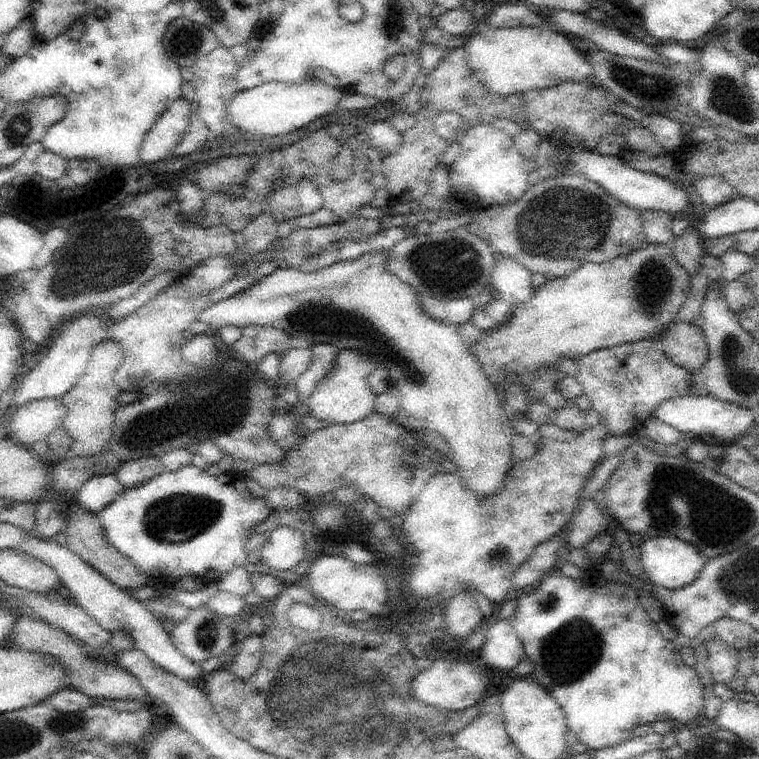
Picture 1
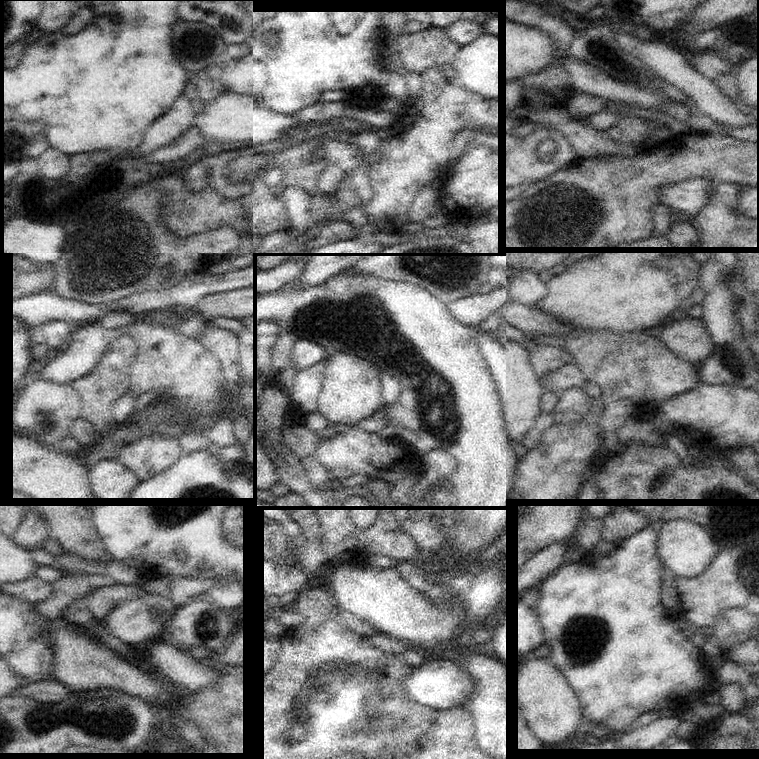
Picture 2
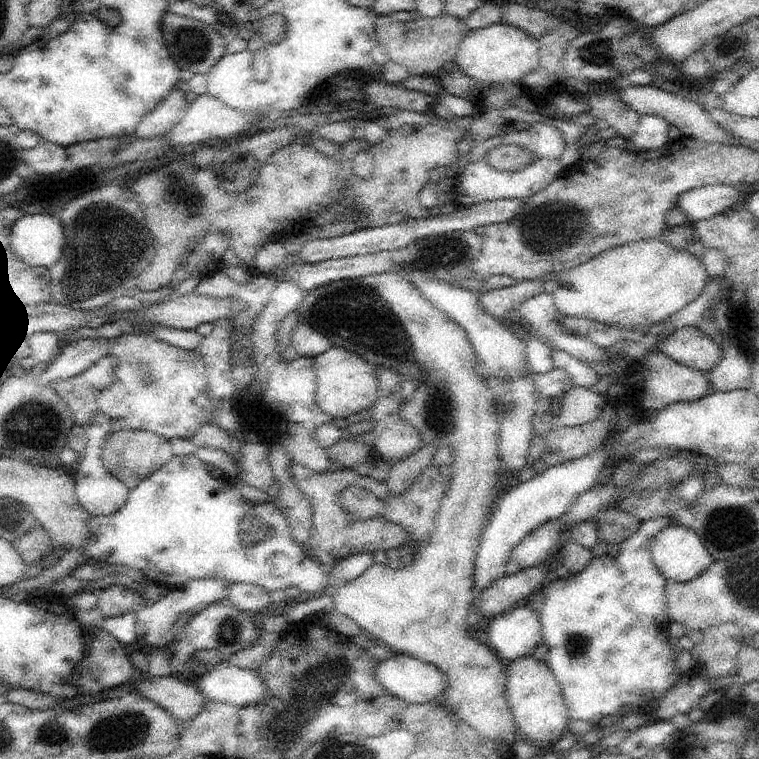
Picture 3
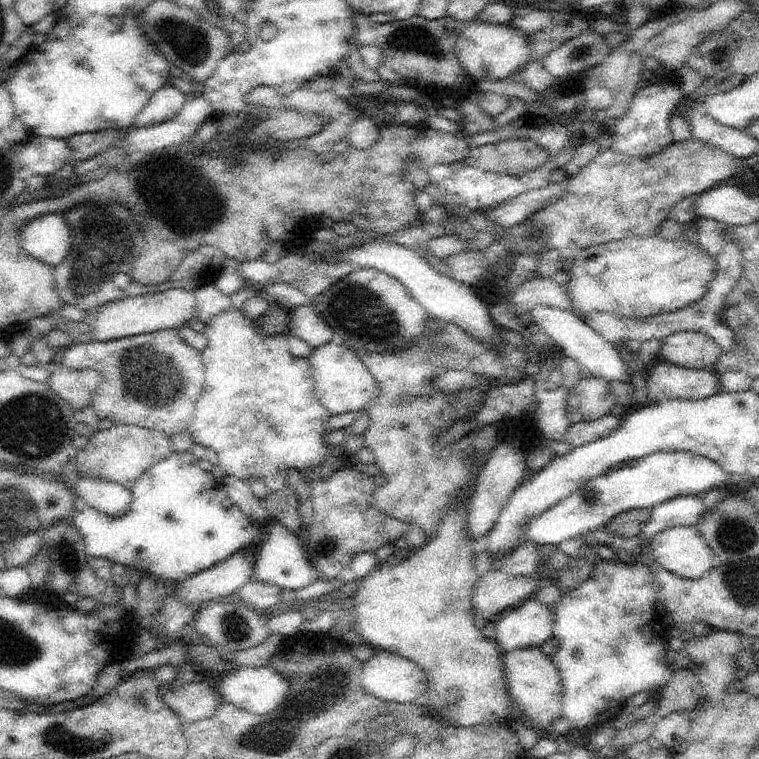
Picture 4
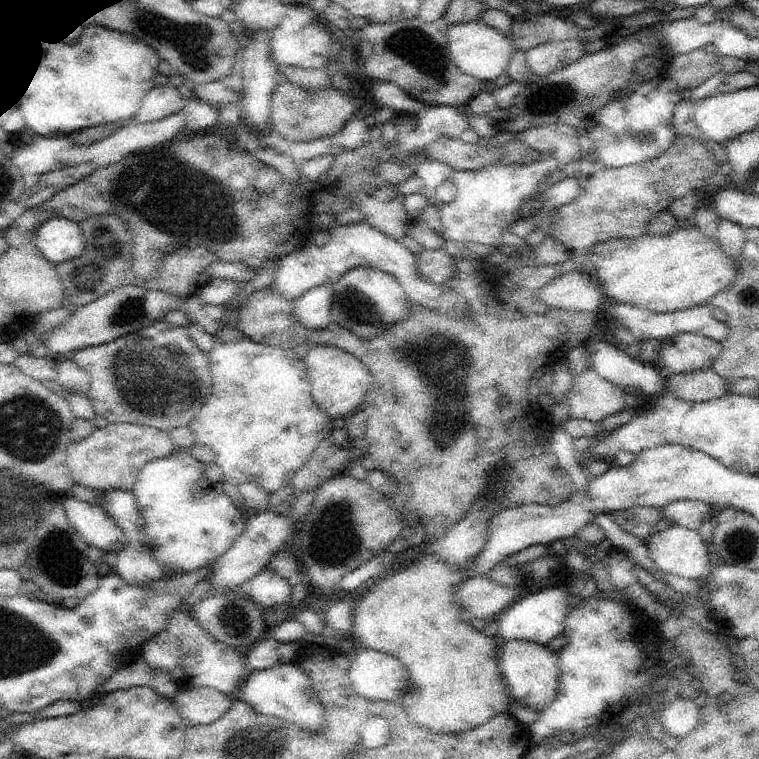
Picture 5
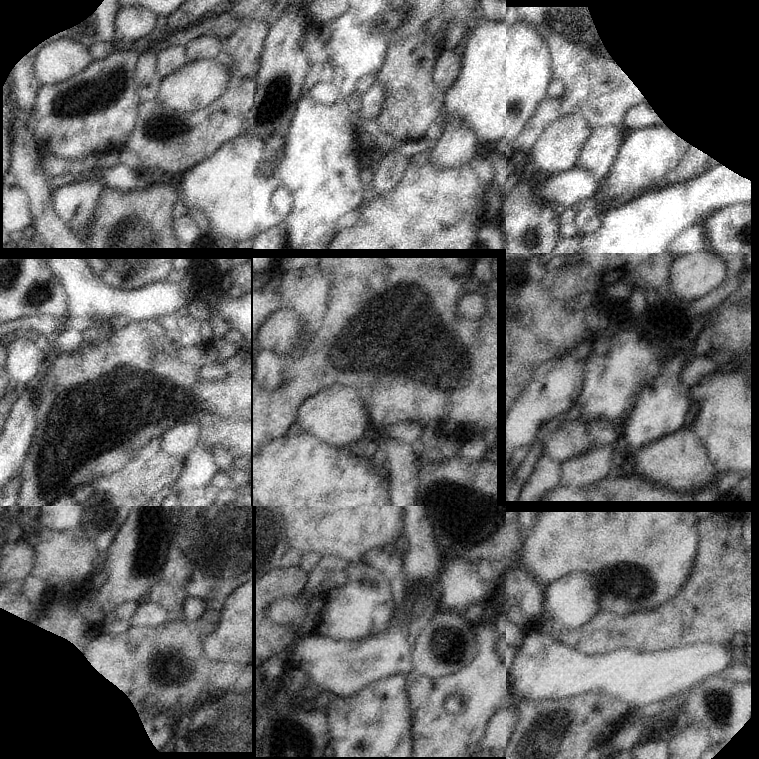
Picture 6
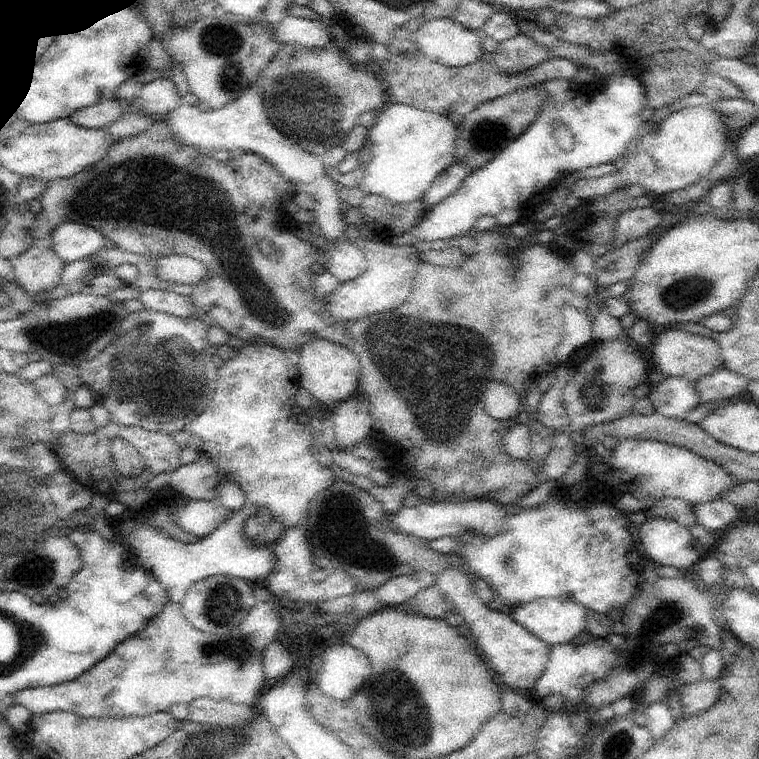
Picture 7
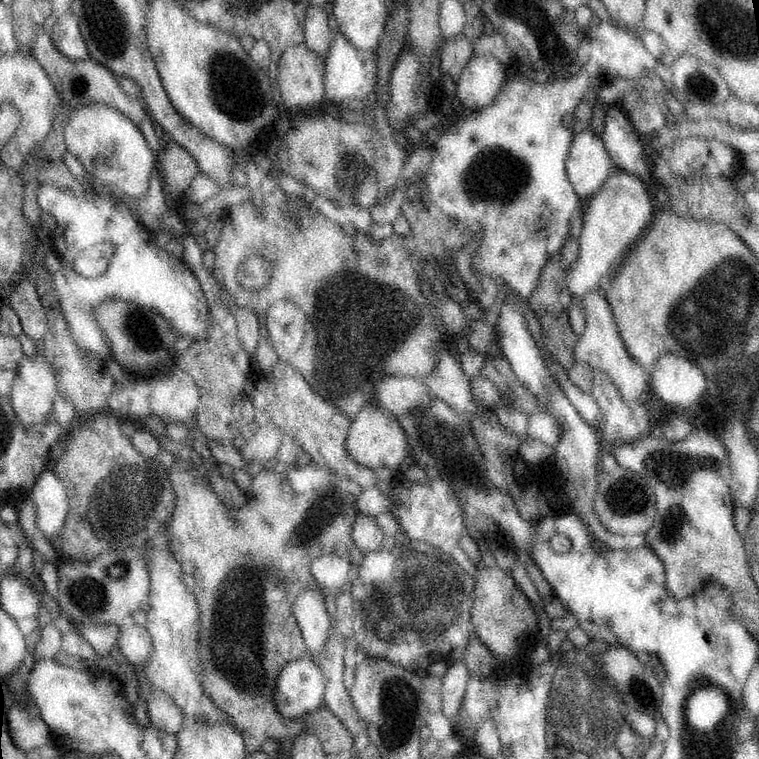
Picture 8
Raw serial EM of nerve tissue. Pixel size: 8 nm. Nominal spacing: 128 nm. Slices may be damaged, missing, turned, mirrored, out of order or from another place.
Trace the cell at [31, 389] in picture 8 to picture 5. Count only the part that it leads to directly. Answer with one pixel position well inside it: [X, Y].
[480, 51]

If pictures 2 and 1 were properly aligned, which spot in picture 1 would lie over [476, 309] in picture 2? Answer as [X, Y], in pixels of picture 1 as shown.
[473, 306]

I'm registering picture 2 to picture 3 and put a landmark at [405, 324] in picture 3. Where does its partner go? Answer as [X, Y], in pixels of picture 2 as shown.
[408, 327]

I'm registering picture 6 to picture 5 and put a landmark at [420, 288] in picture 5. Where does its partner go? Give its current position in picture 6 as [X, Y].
[330, 292]

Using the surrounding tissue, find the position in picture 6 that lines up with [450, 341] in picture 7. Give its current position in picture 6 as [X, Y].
[390, 306]

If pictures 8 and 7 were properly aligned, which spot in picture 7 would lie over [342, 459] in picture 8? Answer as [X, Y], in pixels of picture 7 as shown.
[308, 328]

